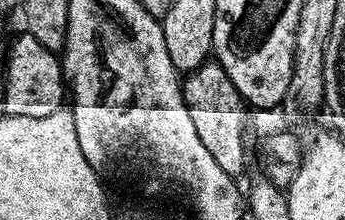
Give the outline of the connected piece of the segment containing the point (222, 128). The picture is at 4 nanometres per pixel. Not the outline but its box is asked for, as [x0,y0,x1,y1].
[183,60,246,176]

